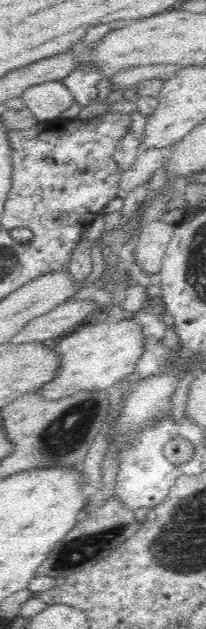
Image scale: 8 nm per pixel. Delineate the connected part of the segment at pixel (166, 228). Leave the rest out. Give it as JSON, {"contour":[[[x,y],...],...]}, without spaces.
{"contour":[[[161,219],[145,224],[135,247],[135,260],[148,274],[159,273],[176,224]]]}

